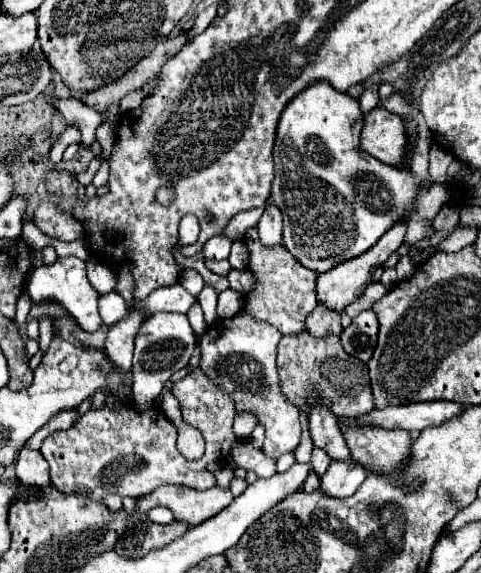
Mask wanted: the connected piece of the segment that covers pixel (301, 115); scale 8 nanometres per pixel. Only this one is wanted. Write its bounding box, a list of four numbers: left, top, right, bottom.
[224,82,454,272]

